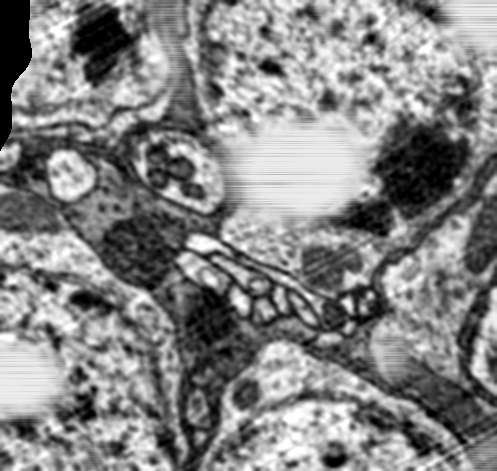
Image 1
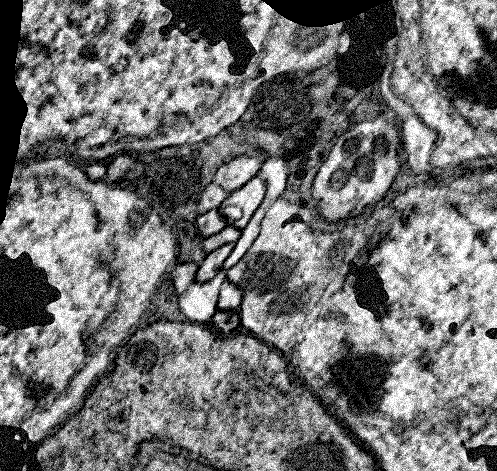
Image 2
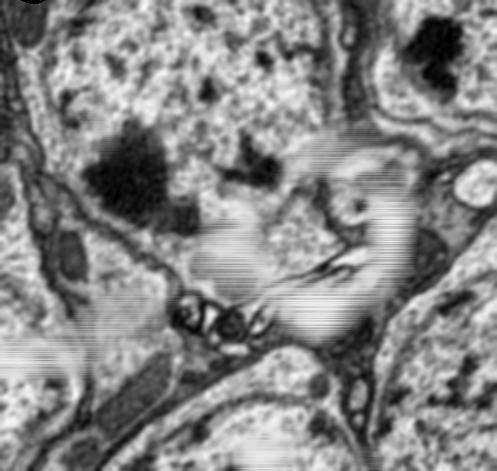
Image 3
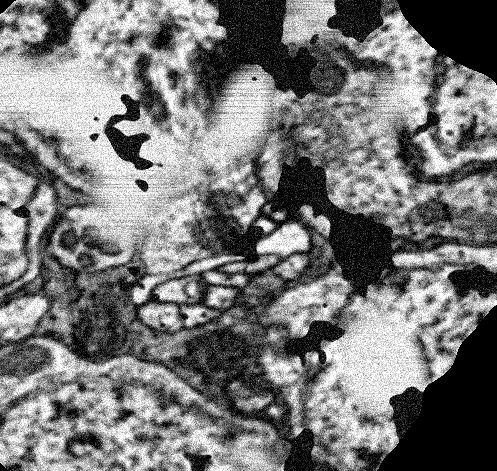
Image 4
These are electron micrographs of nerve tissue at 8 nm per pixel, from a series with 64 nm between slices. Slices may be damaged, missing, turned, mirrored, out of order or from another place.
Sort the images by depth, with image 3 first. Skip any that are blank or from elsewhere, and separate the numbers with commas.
3, 1, 4, 2

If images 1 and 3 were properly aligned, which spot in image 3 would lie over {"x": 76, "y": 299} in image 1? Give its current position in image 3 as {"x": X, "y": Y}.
{"x": 471, "y": 297}

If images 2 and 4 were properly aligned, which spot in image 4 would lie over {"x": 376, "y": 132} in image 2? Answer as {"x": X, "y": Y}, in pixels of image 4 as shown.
{"x": 68, "y": 248}

